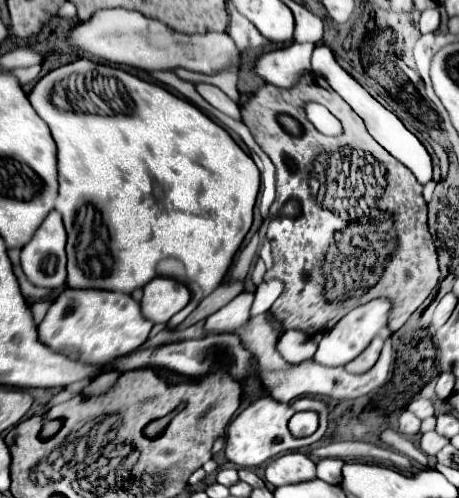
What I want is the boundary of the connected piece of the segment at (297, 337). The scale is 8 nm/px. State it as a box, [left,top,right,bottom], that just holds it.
[276,331,316,363]

